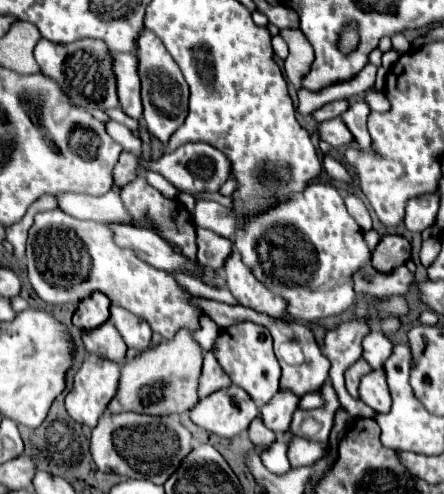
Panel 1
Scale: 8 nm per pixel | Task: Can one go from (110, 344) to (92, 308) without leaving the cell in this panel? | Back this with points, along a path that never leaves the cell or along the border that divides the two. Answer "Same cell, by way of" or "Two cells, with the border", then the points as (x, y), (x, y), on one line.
Two cells, with the border (81, 331), (90, 331), (99, 328), (100, 326), (102, 326), (102, 324), (104, 324), (104, 322), (106, 322), (106, 320), (109, 319)

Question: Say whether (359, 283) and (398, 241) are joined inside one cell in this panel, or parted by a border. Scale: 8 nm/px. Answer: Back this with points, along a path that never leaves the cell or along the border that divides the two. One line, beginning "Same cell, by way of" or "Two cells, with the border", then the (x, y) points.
Two cells, with the border (371, 263), (371, 265), (378, 272), (381, 273), (392, 273), (395, 272), (396, 268), (399, 268), (401, 265), (406, 265)

